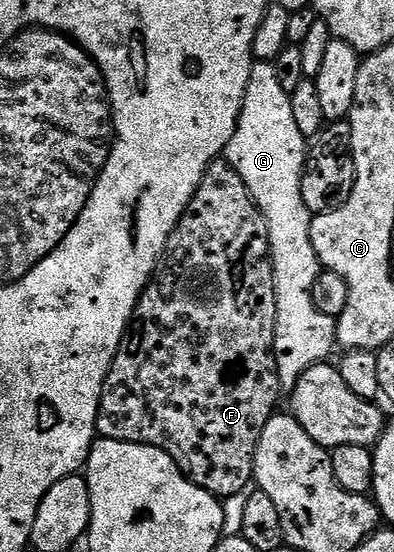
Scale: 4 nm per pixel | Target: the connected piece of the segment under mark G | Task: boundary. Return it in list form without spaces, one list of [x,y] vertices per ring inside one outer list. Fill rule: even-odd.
[[[254,61],[235,136],[231,136],[223,155],[224,161],[239,172],[253,203],[267,220],[277,301],[273,351],[277,375],[285,392],[292,392],[299,376],[303,376],[307,368],[326,361],[337,346],[337,319],[323,316],[319,308],[315,308],[315,300],[311,300],[311,288],[315,288],[315,280],[323,267],[315,256],[315,244],[311,244],[313,215],[307,204],[303,204],[301,174],[305,171],[307,140],[303,132],[299,132],[299,124],[295,124],[289,96],[279,85],[276,65]]]

